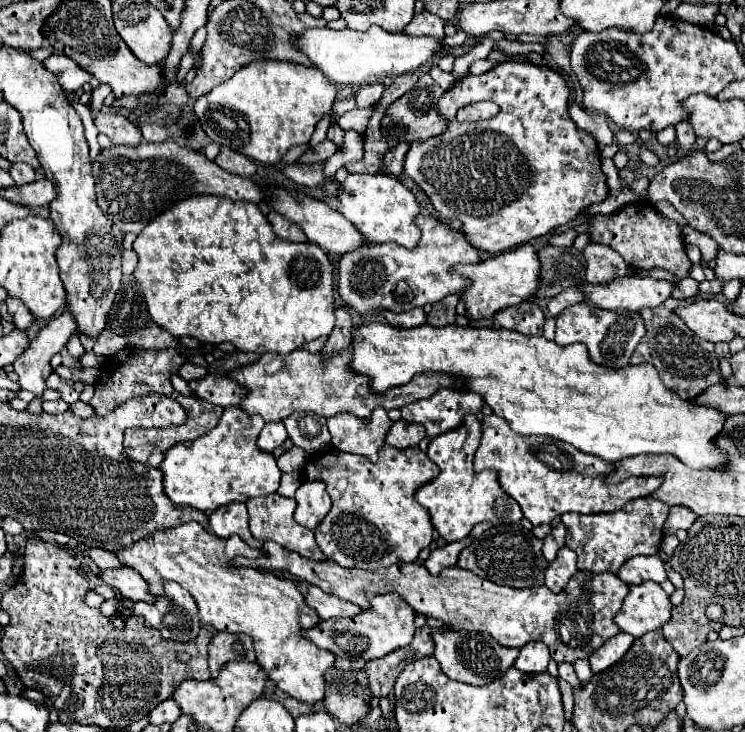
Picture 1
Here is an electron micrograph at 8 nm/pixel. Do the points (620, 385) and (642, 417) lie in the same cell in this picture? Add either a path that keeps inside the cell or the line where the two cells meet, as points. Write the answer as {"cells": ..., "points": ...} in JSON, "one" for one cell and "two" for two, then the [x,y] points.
{"cells":"one","points":[[624,403]]}

